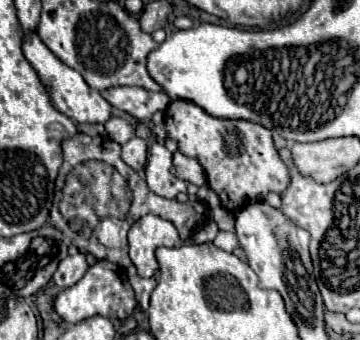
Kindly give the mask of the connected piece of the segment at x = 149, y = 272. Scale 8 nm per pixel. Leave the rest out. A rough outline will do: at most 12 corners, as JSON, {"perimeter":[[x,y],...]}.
{"perimeter":[[143,216],[129,230],[129,256],[143,278],[159,270],[155,250],[181,246],[177,228]]}

